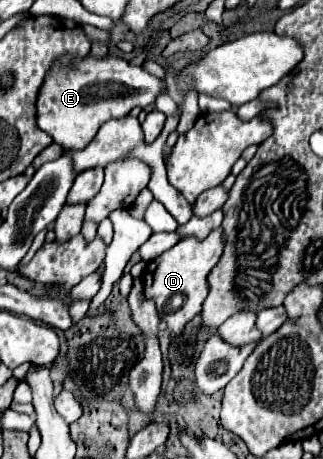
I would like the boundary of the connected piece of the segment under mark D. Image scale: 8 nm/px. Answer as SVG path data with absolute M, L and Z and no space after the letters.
M219 227L219 229L211 231L205 239L185 237L173 249L165 251L163 255L159 255L151 263L147 263L145 273L143 273L145 293L151 299L155 299L157 313L163 321L167 321L169 333L173 337L179 337L185 323L191 321L201 311L201 305L203 305L207 289L209 289L207 277L209 277L209 271L219 263L223 245L225 245L225 239L223 239L223 231Z

